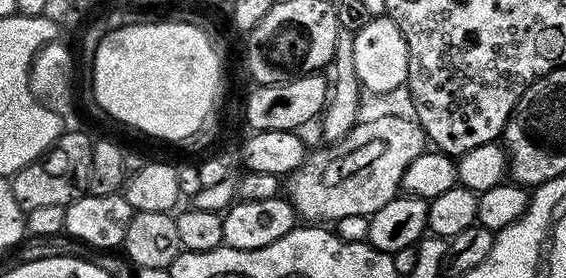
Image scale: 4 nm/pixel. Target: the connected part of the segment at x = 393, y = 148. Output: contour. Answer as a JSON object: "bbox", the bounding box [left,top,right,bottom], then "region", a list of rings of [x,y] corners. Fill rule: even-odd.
{"bbox":[287,116,427,222],"region":[[[406,116],[362,119],[337,143],[322,146],[318,152],[310,151],[287,180],[287,199],[298,217],[305,222],[336,222],[339,218],[348,218],[350,214],[371,217],[395,199],[401,192],[401,179],[407,166],[411,166],[411,162],[415,162],[415,158],[419,158],[427,148],[427,137],[420,124]]]}

